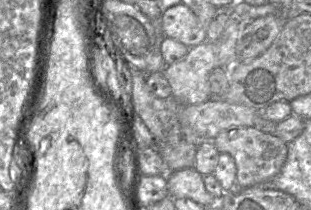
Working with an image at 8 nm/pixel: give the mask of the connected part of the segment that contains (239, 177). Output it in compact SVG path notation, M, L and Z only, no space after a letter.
M230 127L219 132L212 140L219 153L228 153L236 165L236 186L247 188L275 177L287 158L287 144L274 134L254 127Z

